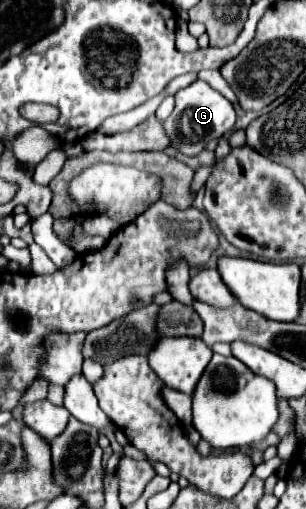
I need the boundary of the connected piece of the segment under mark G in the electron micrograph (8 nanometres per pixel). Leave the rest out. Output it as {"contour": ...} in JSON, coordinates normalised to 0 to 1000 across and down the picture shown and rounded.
{"contour":[[[641,157],[621,169],[575,181],[575,212],[556,224],[556,232],[536,240],[542,263],[562,271],[562,283],[582,287],[582,295],[608,306],[634,306],[667,295],[667,283],[693,271],[725,271],[732,263],[765,255],[771,220],[765,208],[706,181],[680,161]]]}

